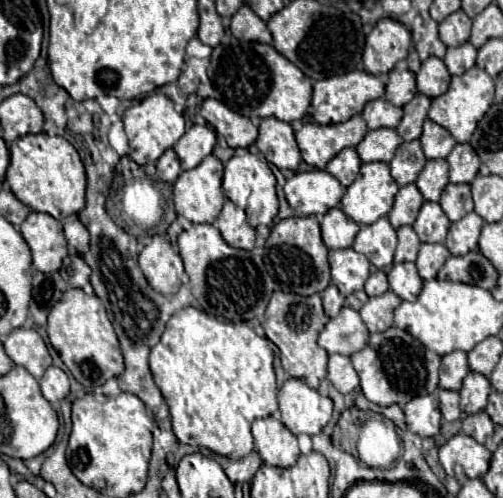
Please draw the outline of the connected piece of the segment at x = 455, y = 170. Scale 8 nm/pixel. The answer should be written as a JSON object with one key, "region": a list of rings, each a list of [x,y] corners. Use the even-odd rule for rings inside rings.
{"region":[[[455,144],[451,154],[447,156],[449,162],[449,182],[471,182],[479,172],[479,156],[471,148],[471,144]]]}

